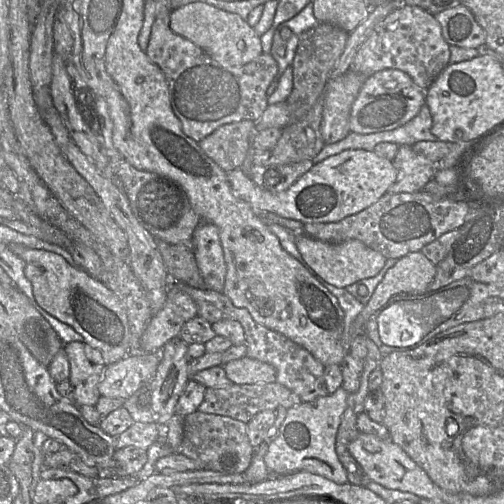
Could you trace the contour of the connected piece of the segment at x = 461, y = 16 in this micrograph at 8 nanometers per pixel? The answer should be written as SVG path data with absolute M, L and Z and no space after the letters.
M462 4L435 14L435 19L449 45L478 48L486 41L484 29L477 23L473 13Z

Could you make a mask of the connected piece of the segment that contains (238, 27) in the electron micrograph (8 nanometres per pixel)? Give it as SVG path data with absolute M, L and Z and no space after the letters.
M193 2L173 9L169 27L172 32L191 41L216 62L224 66L243 66L262 54L260 36L238 14L203 2Z

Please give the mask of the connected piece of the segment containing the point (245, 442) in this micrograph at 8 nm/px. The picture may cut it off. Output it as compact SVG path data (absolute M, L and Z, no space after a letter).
M196 411L183 418L183 440L175 453L204 463L204 469L242 474L251 464L254 447L247 436L247 424L227 416Z

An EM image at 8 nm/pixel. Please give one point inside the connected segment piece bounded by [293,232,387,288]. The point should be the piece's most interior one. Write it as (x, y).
(341, 264)

